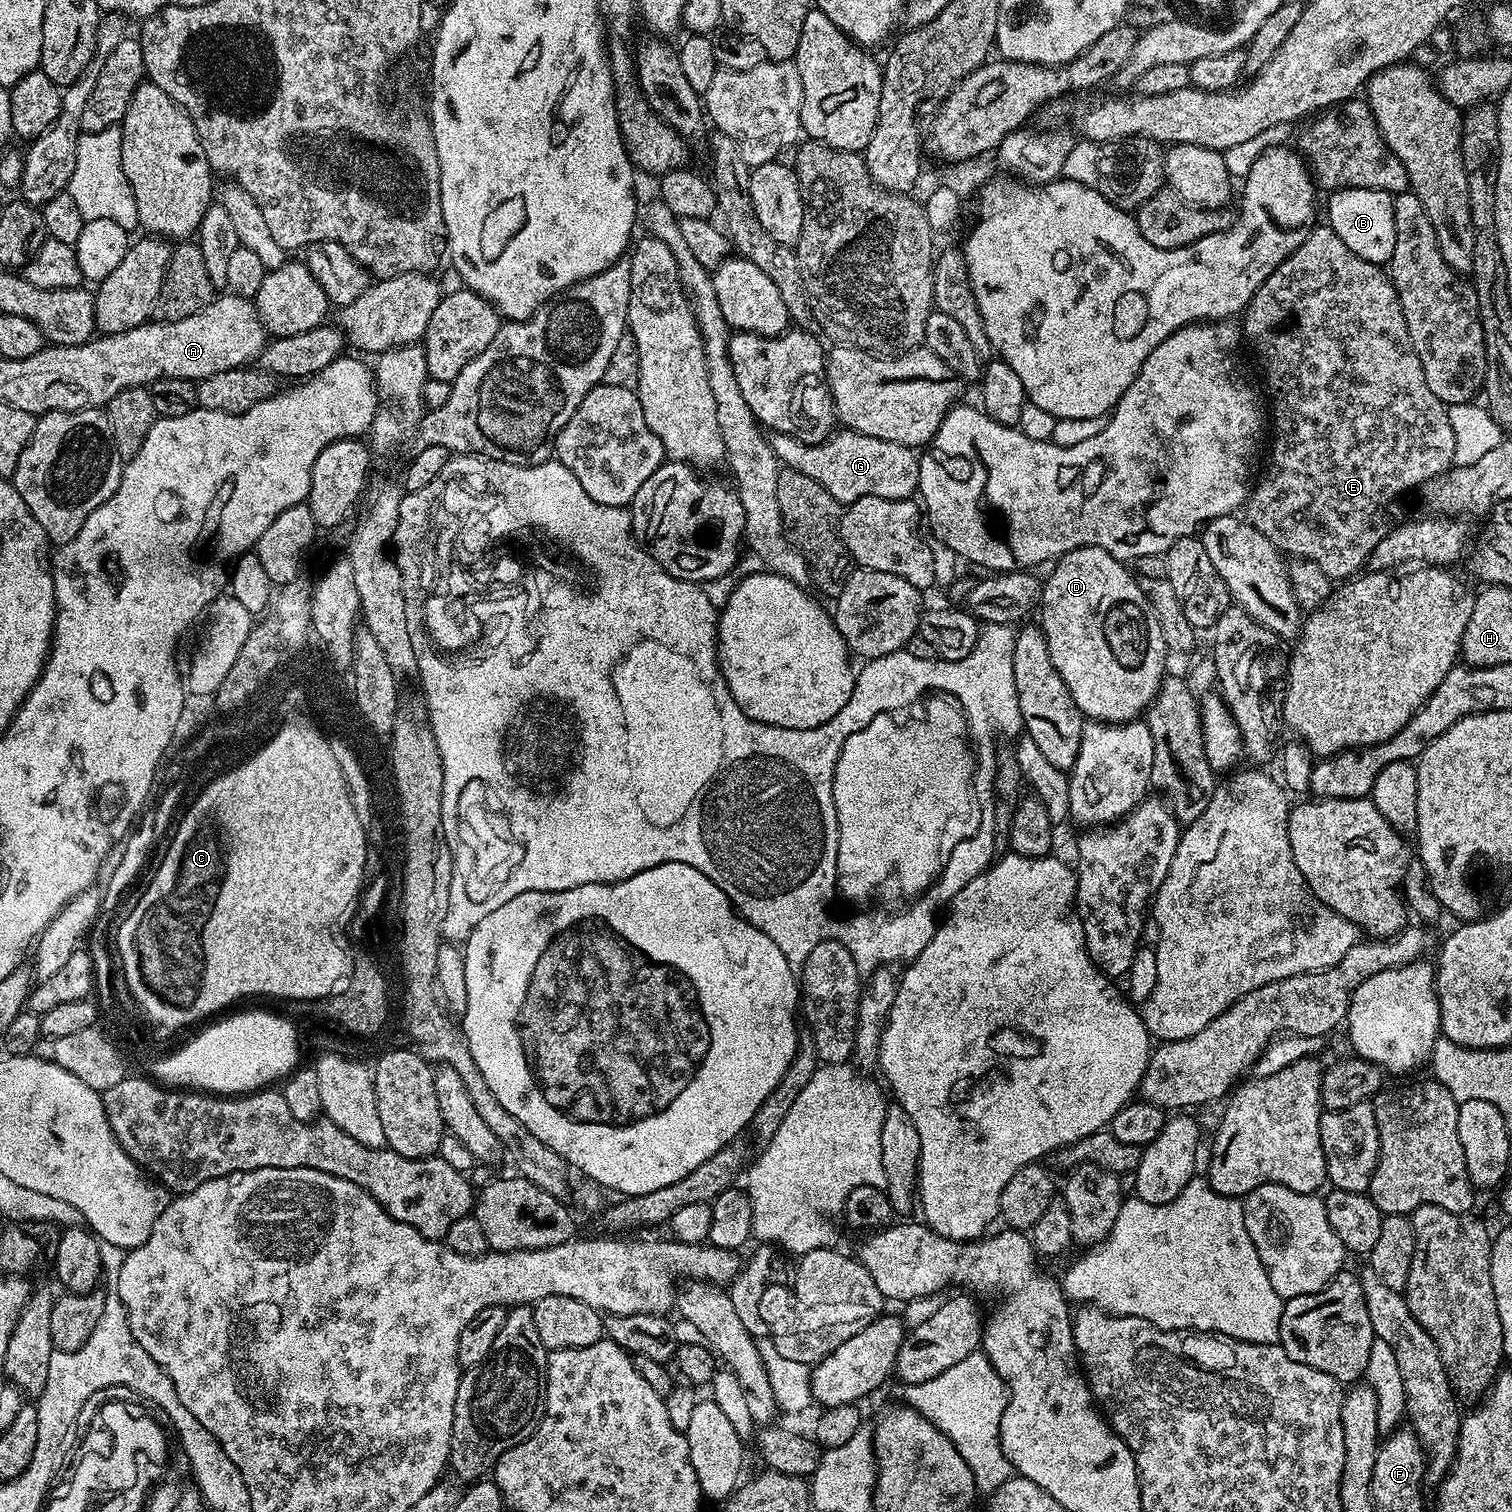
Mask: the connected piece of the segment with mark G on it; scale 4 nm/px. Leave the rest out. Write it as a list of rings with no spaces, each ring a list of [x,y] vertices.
[[[836,430],[828,439],[817,444],[807,444],[781,432],[772,432],[770,441],[774,454],[784,468],[793,468],[798,474],[806,474],[806,478],[814,478],[814,482],[818,482],[818,486],[822,486],[828,491],[842,506],[853,504],[858,502],[858,498],[867,496],[910,500],[917,495],[920,487],[919,455],[913,449],[902,446],[898,442],[886,442],[886,438],[874,438],[870,434],[851,430]]]

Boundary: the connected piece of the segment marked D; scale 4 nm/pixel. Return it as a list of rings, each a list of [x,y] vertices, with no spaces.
[[[1076,548],[1059,557],[1051,568],[1052,573],[1048,580],[1046,576],[1040,589],[1038,627],[1044,632],[1054,670],[1062,674],[1062,682],[1066,682],[1066,690],[1070,690],[1070,698],[1074,698],[1078,710],[1088,720],[1127,724],[1137,719],[1158,694],[1166,675],[1164,663],[1170,659],[1162,638],[1162,626],[1158,626],[1158,618],[1154,618],[1154,610],[1144,597],[1137,577],[1129,569],[1128,573],[1121,561],[1101,548]]]

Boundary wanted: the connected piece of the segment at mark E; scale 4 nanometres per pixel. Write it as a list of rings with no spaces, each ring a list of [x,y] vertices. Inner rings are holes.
[[[1327,226],[1313,227],[1304,241],[1266,278],[1266,282],[1242,313],[1242,336],[1256,351],[1268,378],[1268,388],[1272,394],[1272,406],[1276,416],[1276,437],[1272,440],[1272,465],[1260,480],[1260,485],[1248,493],[1242,512],[1249,524],[1253,524],[1275,548],[1292,558],[1318,562],[1318,566],[1333,582],[1344,582],[1355,577],[1367,565],[1370,554],[1378,542],[1388,532],[1388,507],[1399,496],[1408,491],[1419,489],[1430,478],[1447,472],[1454,464],[1454,430],[1450,426],[1448,408],[1426,386],[1426,374],[1422,374],[1422,362],[1414,354],[1410,334],[1406,330],[1404,315],[1398,302],[1398,294],[1392,285],[1391,275],[1381,265],[1358,258],[1338,234]]]

